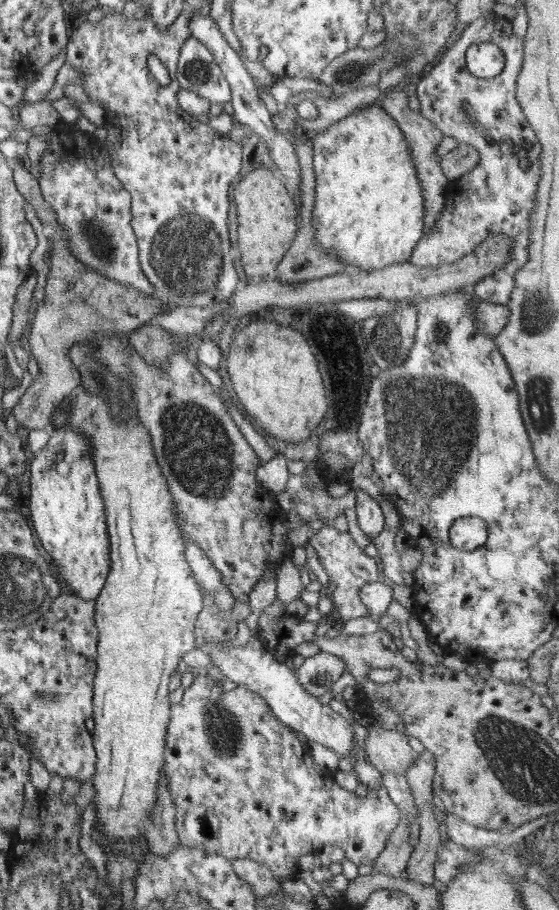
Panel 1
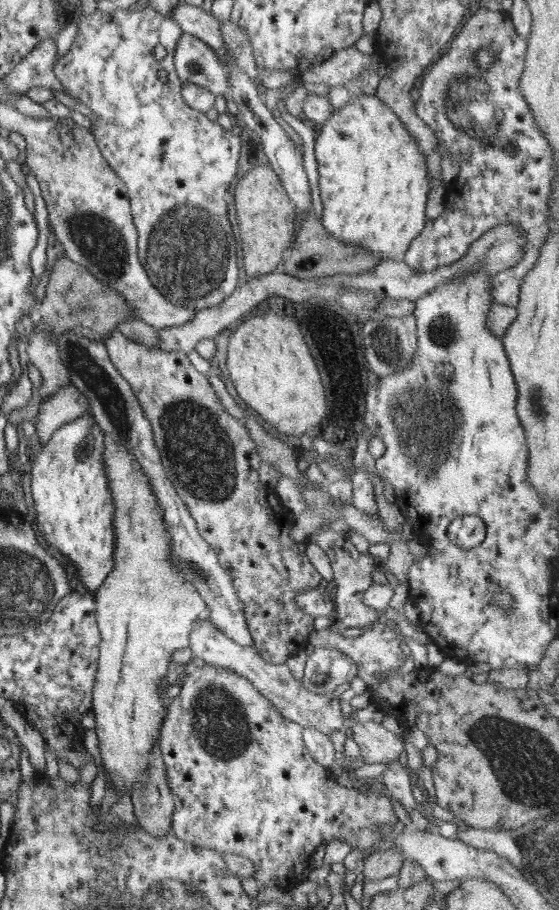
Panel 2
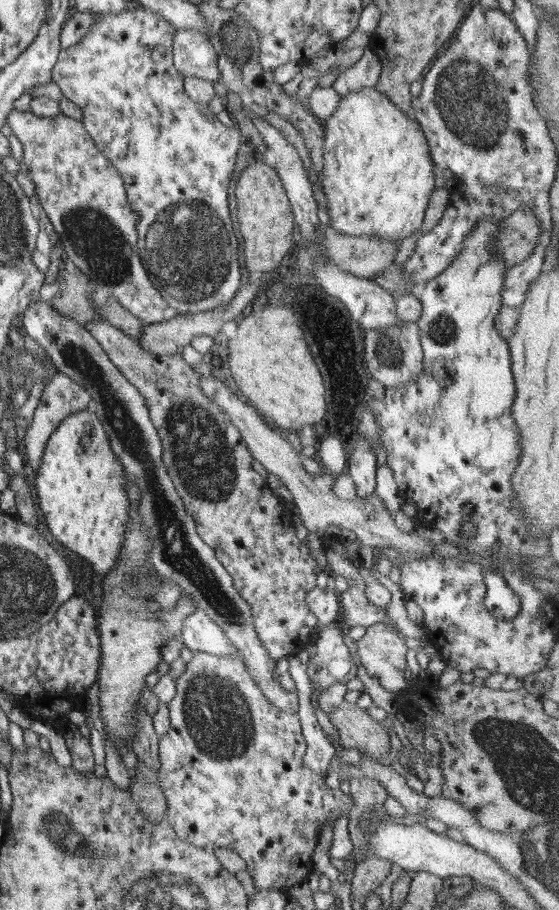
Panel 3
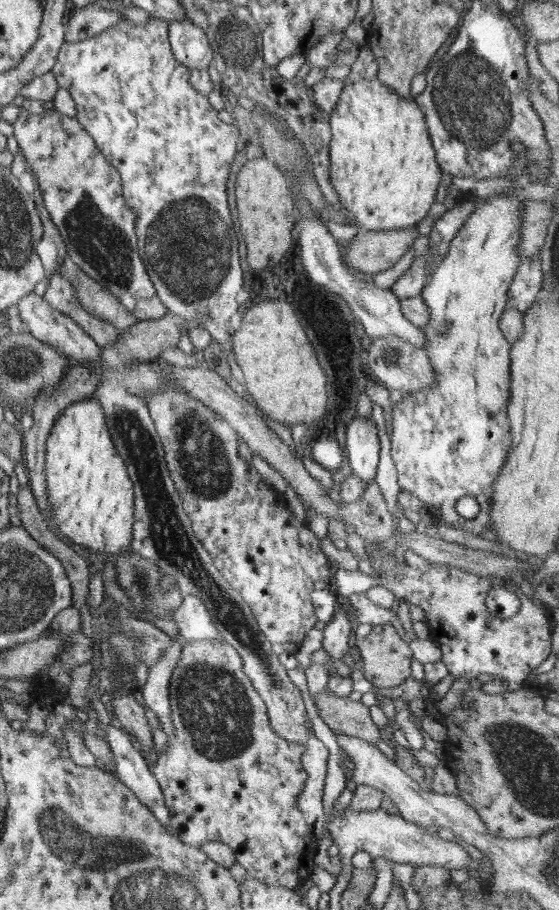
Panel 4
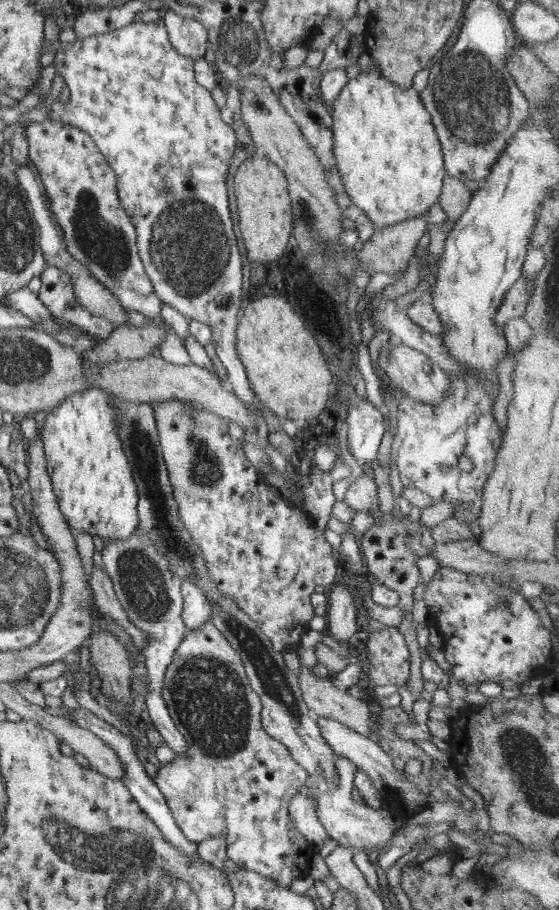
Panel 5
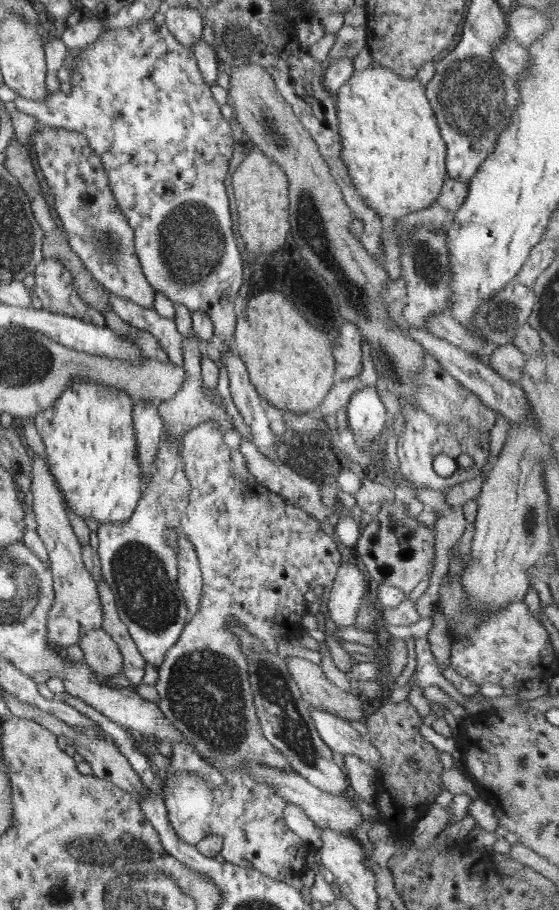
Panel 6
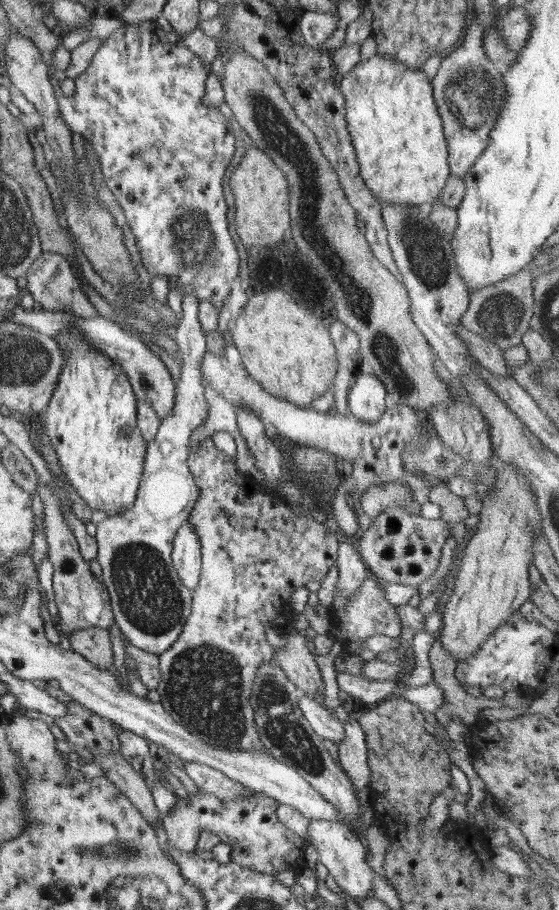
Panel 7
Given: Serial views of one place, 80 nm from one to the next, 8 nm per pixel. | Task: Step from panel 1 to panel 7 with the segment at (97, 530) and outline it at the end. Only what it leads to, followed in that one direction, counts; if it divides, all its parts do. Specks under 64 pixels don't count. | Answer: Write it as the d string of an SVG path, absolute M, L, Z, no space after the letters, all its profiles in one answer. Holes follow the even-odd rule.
M77 330L59 334L55 342L65 355L65 364L51 399L39 413L38 425L49 437L59 469L79 498L91 510L117 515L135 500L145 464L147 449L136 425L138 399L119 366L81 340Z

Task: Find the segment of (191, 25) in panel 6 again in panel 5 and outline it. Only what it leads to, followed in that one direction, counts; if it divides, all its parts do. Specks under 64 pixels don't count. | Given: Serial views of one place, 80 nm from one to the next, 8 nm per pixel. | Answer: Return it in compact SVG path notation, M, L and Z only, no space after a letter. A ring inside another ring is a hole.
M171 9L163 12L161 19L168 41L187 63L204 55L209 38L206 28L197 19L181 17Z

